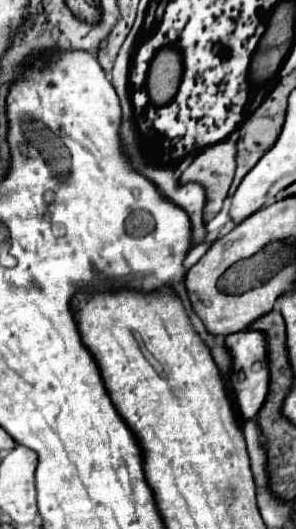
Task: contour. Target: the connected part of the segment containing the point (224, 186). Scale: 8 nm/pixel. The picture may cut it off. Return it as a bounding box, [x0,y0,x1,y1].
[180,138,236,222]

